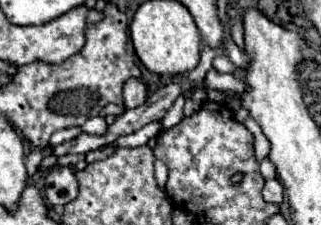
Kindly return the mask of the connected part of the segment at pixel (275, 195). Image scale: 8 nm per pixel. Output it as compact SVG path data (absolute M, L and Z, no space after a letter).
M278 179L266 181L262 195L264 195L264 199L266 199L268 203L282 203L282 185L278 183Z

